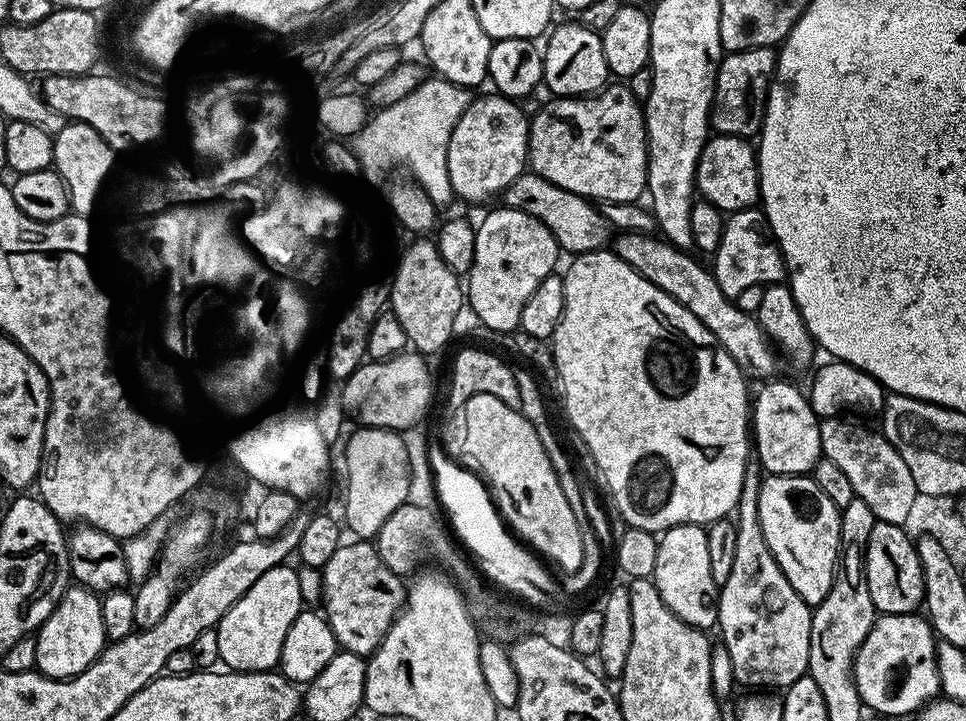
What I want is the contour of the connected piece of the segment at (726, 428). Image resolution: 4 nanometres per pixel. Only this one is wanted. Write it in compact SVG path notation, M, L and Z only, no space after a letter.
M615 251L582 252L573 255L571 260L568 272L563 273L566 306L562 322L558 322L558 330L550 341L555 364L554 375L560 379L560 388L564 391L564 412L568 415L573 430L580 435L581 442L588 447L593 462L600 467L600 472L608 483L608 492L612 495L621 518L625 520L623 523L630 528L641 528L659 534L679 524L707 526L735 513L739 495L742 494L743 476L750 461L750 384L740 367L736 365L734 358L730 358L730 354L726 354L714 334L706 330L706 326L702 326L702 322L698 322L698 318L694 318L694 314L690 314L686 306L682 306L677 300L670 298L670 294L654 286L654 282L638 274L638 270L630 267Z

